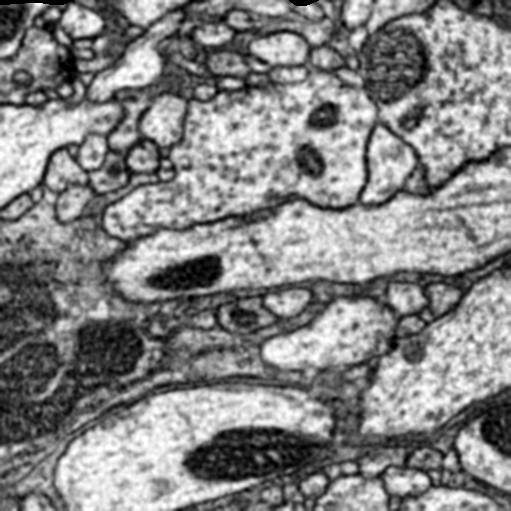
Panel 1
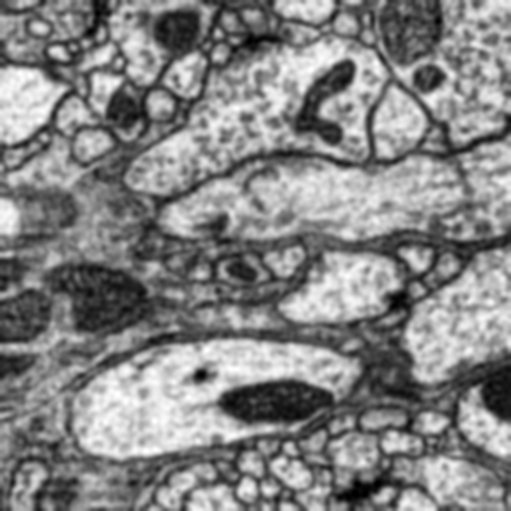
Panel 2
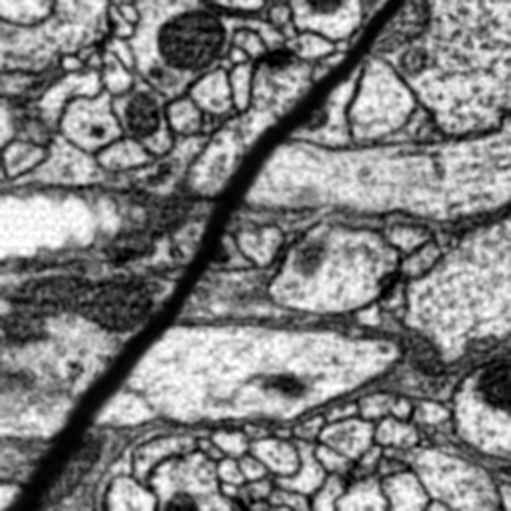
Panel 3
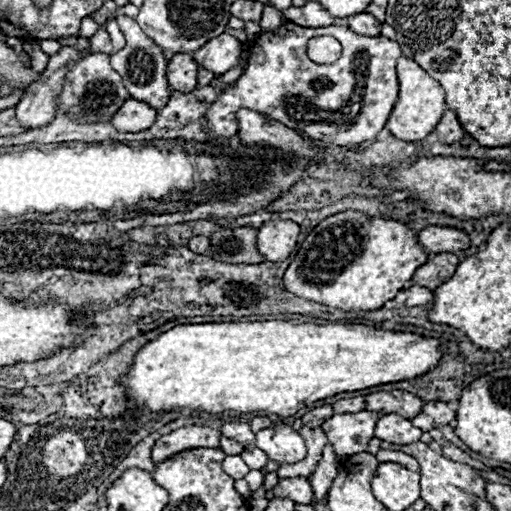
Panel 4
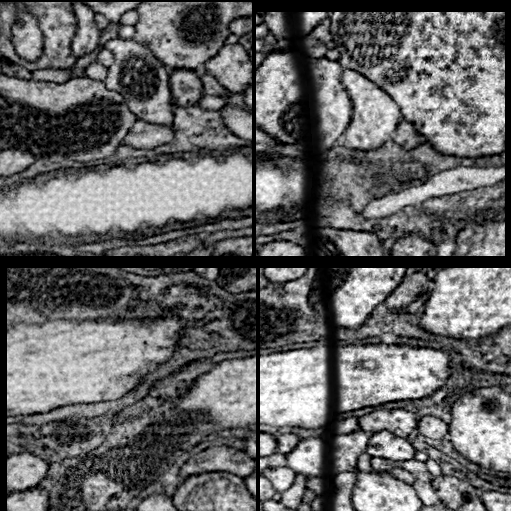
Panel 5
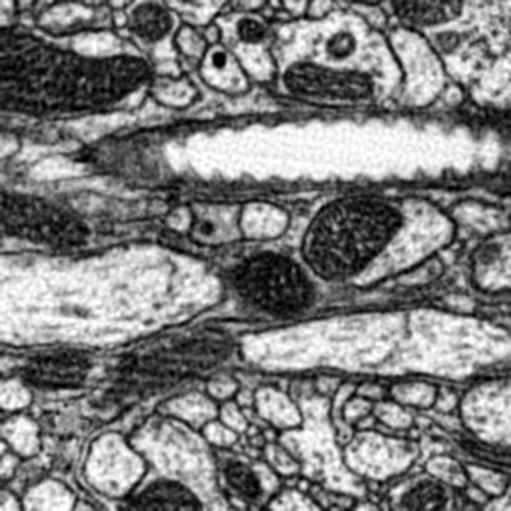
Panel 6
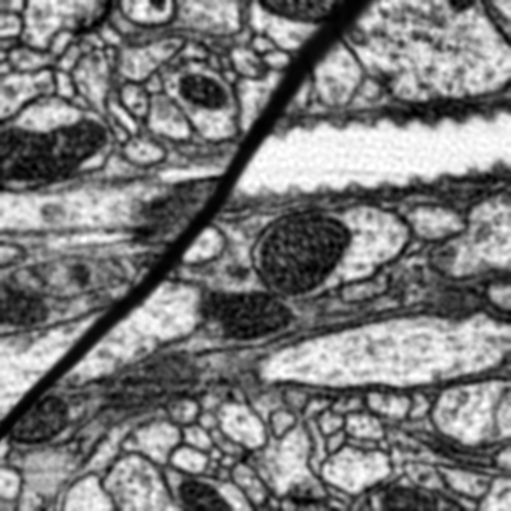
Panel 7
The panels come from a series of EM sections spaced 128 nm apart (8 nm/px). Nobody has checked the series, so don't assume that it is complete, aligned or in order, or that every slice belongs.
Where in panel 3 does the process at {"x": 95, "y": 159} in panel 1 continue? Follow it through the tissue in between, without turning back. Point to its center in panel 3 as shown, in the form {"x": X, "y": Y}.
{"x": 117, "y": 80}

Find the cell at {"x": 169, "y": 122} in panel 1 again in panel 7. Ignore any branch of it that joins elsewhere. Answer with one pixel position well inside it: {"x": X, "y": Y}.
{"x": 199, "y": 91}

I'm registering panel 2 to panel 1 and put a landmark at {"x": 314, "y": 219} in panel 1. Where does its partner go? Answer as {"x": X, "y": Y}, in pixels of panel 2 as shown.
{"x": 324, "y": 180}

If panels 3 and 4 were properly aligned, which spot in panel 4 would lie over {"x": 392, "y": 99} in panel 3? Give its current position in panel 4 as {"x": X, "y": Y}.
{"x": 423, "y": 106}

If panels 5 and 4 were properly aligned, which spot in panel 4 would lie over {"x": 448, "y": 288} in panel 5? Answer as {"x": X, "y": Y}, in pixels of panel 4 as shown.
{"x": 474, "y": 272}

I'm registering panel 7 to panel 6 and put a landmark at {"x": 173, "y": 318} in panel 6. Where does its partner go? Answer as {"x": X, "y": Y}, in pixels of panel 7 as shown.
{"x": 127, "y": 355}

